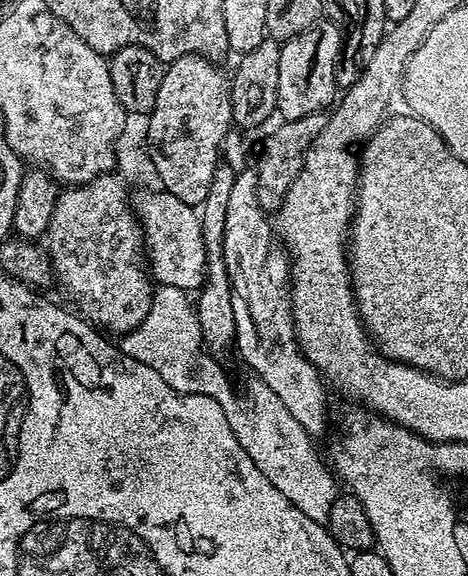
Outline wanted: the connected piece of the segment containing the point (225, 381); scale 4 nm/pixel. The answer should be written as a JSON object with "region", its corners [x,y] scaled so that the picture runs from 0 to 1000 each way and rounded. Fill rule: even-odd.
{"region":[[[342,497],[323,514],[323,535],[310,557],[301,557],[293,571],[274,575],[261,583],[259,606],[276,620],[329,637],[335,648],[344,648],[348,660],[363,672],[372,672],[385,686],[444,686],[462,693],[472,710],[481,710],[481,724],[506,766],[517,773],[519,781],[532,786],[532,793],[541,793],[549,814],[558,814],[558,821],[566,821],[566,828],[581,842],[600,856],[609,856],[609,863],[626,877],[635,877],[635,884],[643,884],[643,891],[652,891],[656,901],[697,910],[712,870],[729,858],[729,845],[709,813],[697,802],[690,806],[682,799],[682,790],[673,785],[675,764],[660,752],[652,752],[652,745],[643,745],[635,724],[626,724],[626,717],[609,710],[609,696],[600,696],[600,689],[592,689],[592,682],[583,682],[583,675],[575,675],[575,668],[562,665],[560,658],[538,656],[541,661],[530,668],[521,686],[502,681],[483,641],[459,625],[466,622],[449,608],[438,606],[425,543],[410,514],[397,503]]]}

